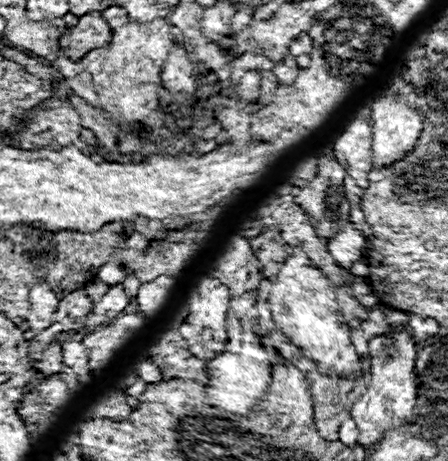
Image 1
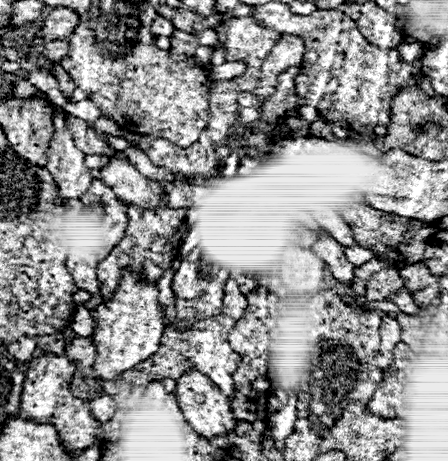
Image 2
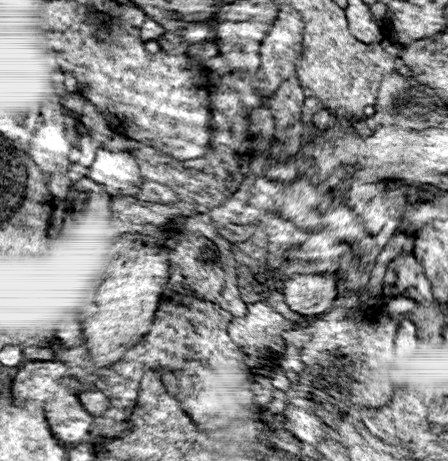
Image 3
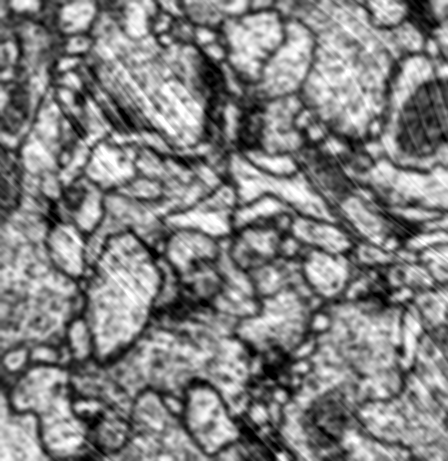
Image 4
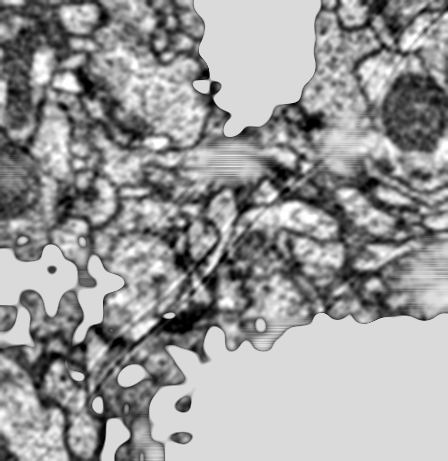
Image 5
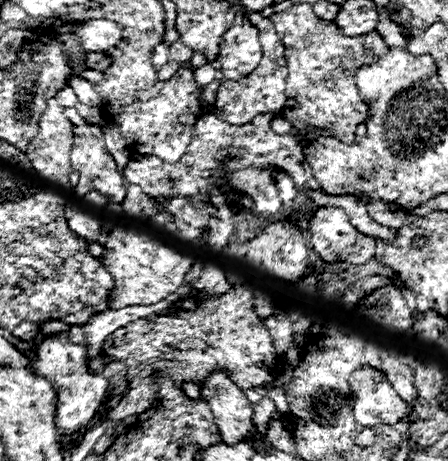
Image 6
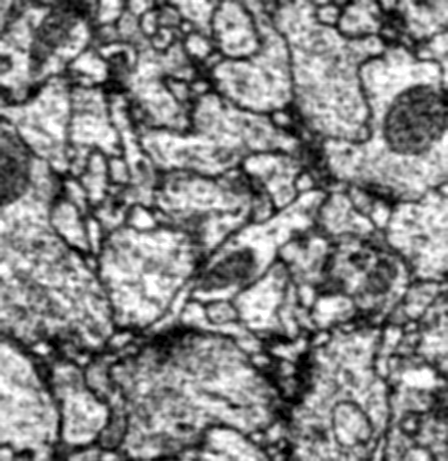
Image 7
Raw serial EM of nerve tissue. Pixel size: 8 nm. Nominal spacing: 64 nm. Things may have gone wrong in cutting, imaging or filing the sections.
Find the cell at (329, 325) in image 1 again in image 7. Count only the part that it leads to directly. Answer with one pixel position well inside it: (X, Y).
(140, 276)

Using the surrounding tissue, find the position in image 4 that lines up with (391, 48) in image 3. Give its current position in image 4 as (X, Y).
(424, 26)

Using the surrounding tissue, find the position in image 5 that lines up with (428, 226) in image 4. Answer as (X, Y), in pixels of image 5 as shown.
(440, 222)

